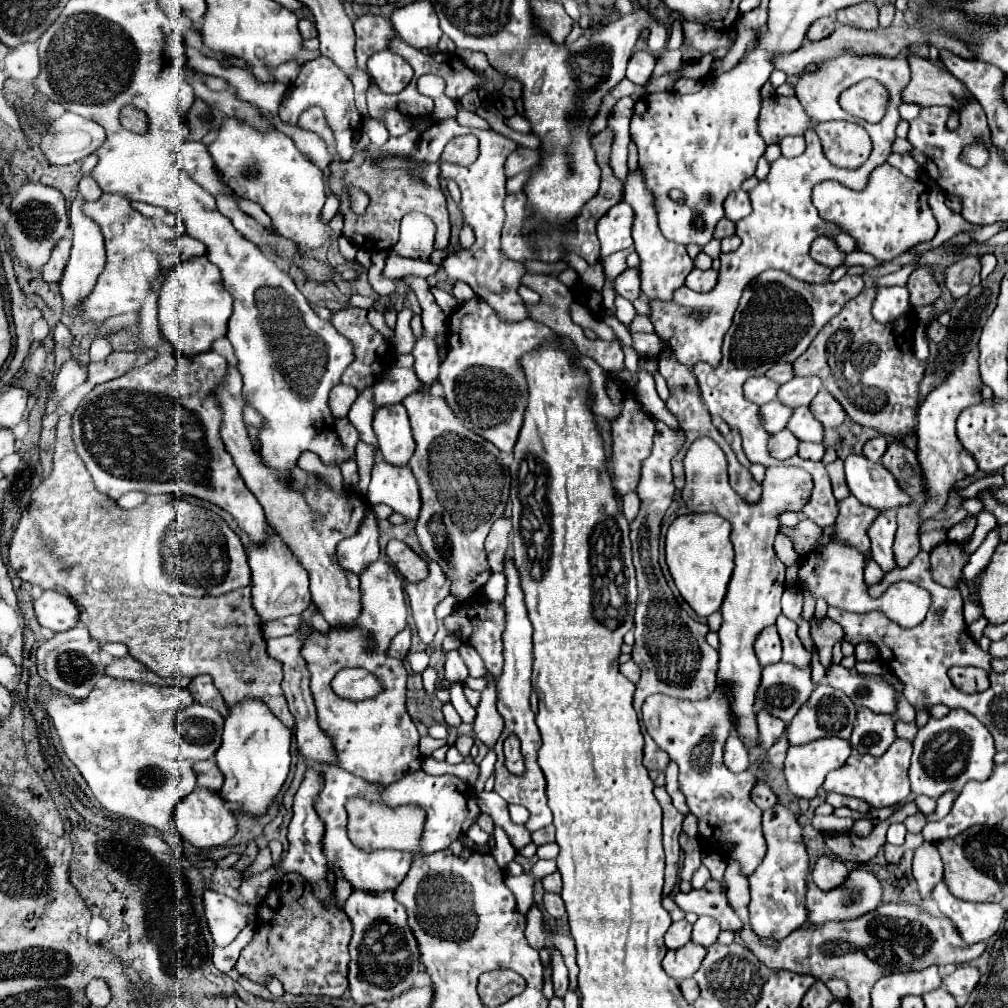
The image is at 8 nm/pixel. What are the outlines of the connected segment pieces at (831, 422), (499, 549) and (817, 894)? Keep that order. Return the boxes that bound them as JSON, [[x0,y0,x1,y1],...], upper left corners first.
[[810,390,846,428],[486,518,512,572],[806,868,882,924]]

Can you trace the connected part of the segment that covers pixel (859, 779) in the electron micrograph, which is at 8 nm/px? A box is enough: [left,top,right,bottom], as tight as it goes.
[822,738,912,808]

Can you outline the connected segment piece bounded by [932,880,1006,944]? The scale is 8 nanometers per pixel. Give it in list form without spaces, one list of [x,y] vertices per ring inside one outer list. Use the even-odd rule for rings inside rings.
[[[944,880],[936,884],[936,890],[932,890],[932,898],[936,900],[940,912],[956,924],[966,944],[984,942],[994,936],[1006,914],[998,904],[976,904],[954,898]]]

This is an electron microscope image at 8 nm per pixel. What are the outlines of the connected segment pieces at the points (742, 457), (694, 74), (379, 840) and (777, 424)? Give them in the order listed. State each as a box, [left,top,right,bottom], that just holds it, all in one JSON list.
[[731,428,751,468],[679,52,714,79],[346,798,424,852],[760,400,792,434]]

